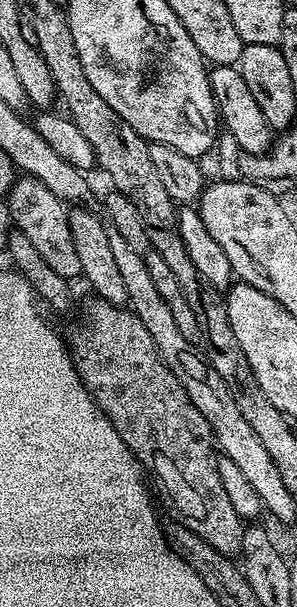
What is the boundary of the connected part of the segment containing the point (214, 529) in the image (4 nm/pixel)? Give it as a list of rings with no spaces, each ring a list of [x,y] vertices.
[[[96,299],[93,302],[93,305],[84,309],[88,322],[77,331],[76,338],[70,341],[72,362],[76,364],[88,394],[96,400],[100,412],[110,419],[110,423],[114,423],[114,431],[118,431],[141,466],[160,480],[161,487],[168,492],[173,507],[181,513],[179,516],[186,522],[188,529],[222,555],[235,558],[242,547],[246,525],[241,521],[238,511],[234,511],[222,487],[222,479],[218,479],[218,450],[210,423],[206,423],[202,411],[190,403],[190,395],[182,391],[182,383],[178,383],[174,371],[166,367],[162,355],[158,355],[158,347],[154,347],[154,339],[150,339],[146,327],[142,327],[142,319],[138,319],[127,308],[117,307],[109,301]]]

